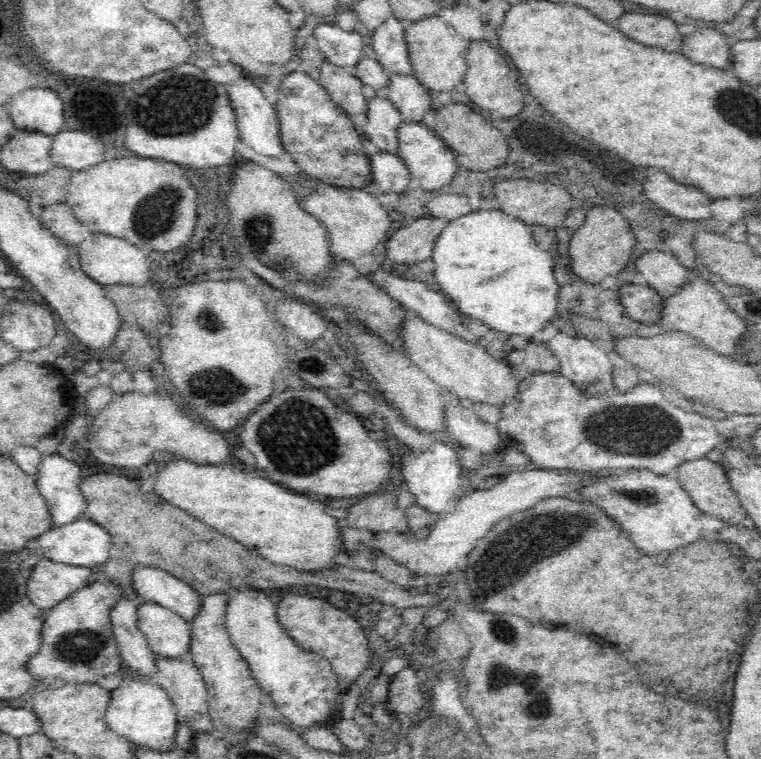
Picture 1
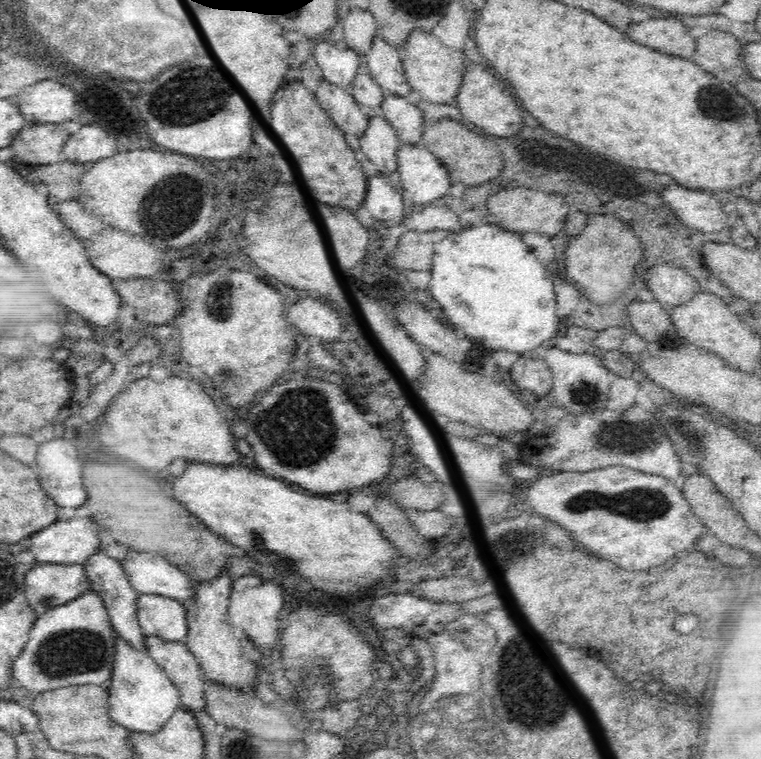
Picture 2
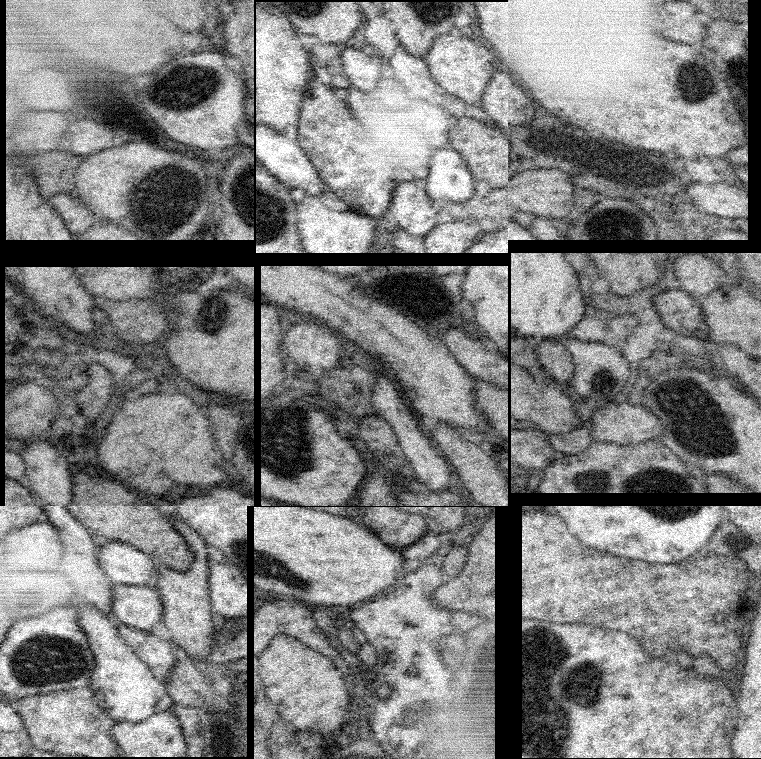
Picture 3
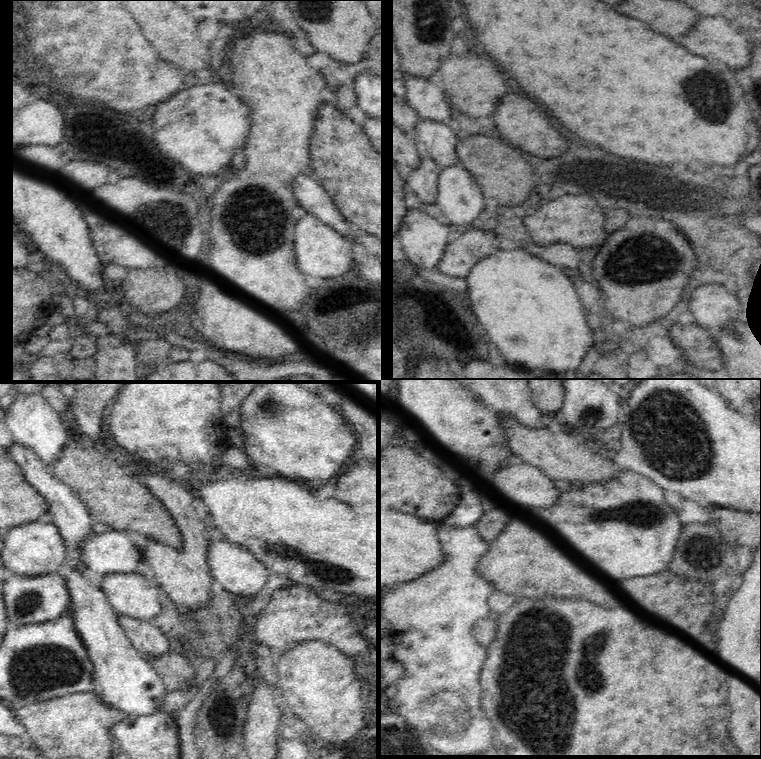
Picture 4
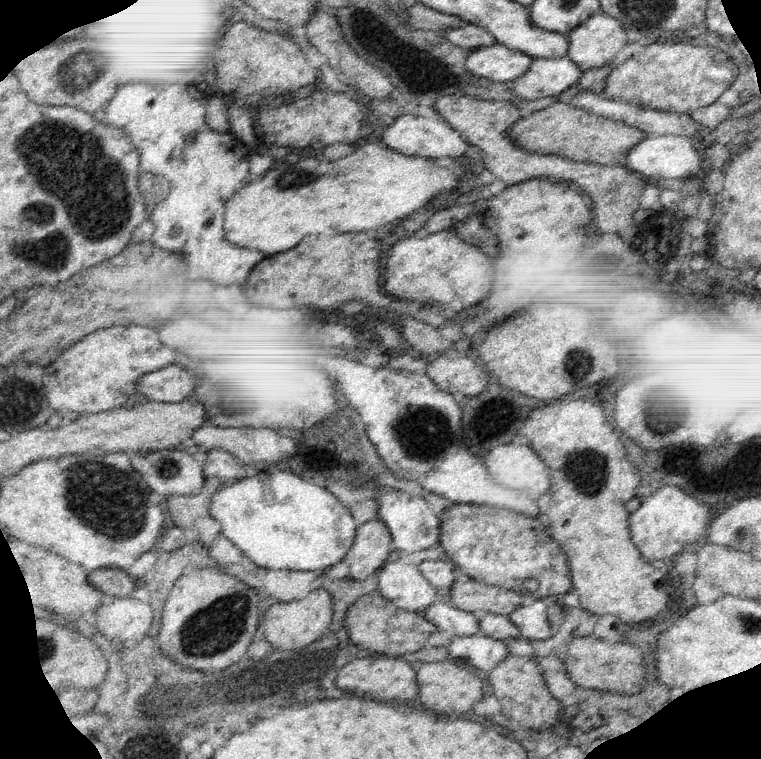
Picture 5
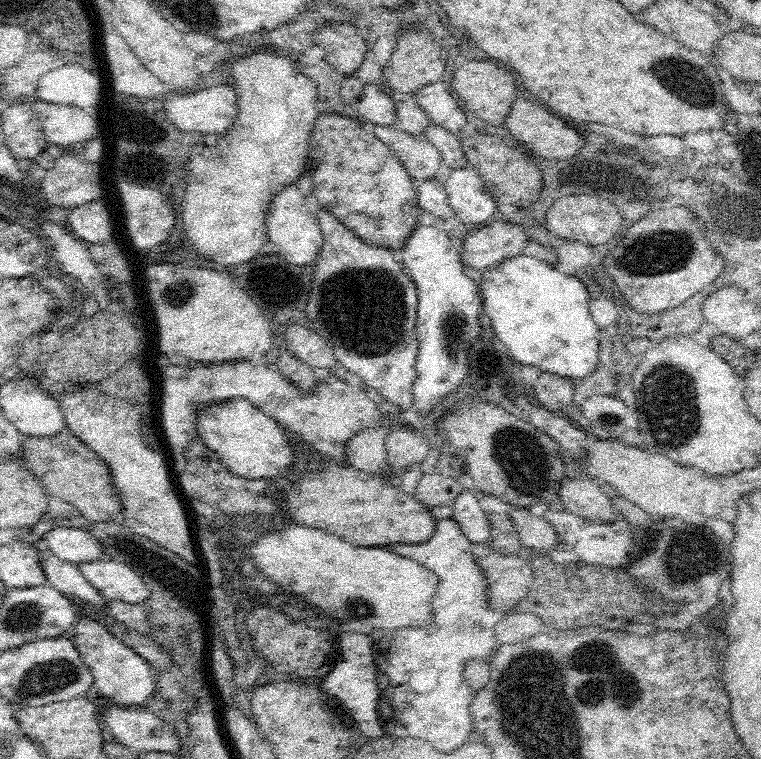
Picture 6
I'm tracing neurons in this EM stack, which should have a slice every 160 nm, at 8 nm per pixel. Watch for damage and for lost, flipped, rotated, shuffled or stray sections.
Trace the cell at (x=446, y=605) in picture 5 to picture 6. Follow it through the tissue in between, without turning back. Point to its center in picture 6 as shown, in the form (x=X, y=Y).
(x=449, y=144)

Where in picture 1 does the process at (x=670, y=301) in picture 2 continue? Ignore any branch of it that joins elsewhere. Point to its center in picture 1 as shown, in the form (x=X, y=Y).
(x=664, y=274)

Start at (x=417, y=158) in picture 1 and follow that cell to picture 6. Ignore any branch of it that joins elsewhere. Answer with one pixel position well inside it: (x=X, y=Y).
(x=467, y=198)

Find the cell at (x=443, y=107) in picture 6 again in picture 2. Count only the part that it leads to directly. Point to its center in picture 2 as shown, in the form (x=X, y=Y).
(x=385, y=62)

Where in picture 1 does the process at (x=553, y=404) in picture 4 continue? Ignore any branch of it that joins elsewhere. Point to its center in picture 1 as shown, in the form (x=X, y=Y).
(x=537, y=357)

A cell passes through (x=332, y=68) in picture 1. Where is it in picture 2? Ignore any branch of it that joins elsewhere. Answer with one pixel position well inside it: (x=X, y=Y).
(x=352, y=119)

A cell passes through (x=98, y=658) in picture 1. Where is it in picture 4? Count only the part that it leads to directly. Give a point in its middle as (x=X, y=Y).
(x=42, y=662)

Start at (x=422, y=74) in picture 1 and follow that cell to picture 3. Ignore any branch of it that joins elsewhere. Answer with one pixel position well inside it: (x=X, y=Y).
(x=462, y=68)

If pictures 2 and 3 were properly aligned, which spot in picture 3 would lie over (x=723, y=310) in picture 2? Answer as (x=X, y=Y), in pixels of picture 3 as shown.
(x=733, y=292)

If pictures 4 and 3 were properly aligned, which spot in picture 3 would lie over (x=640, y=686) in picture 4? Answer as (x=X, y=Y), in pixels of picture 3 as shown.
(x=647, y=703)

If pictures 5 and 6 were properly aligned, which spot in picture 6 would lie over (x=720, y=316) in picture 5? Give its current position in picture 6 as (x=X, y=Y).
(x=86, y=255)

